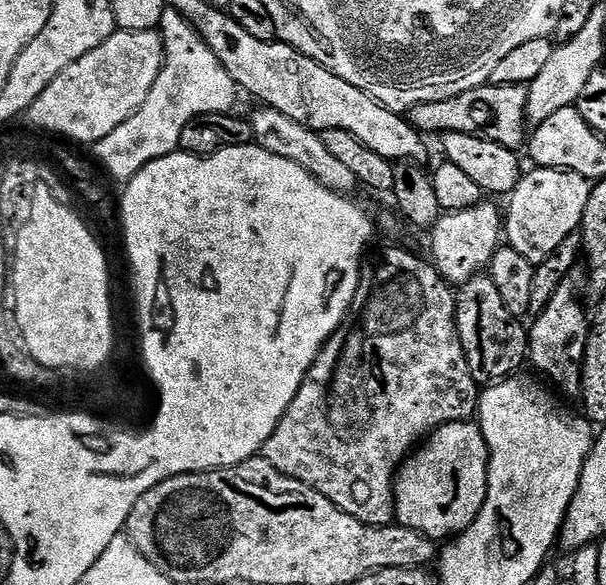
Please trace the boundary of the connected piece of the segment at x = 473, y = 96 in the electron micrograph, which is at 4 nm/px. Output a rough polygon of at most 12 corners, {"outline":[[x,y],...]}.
{"outline":[[474,87],[410,108],[419,132],[512,149],[529,131],[527,87]]}

